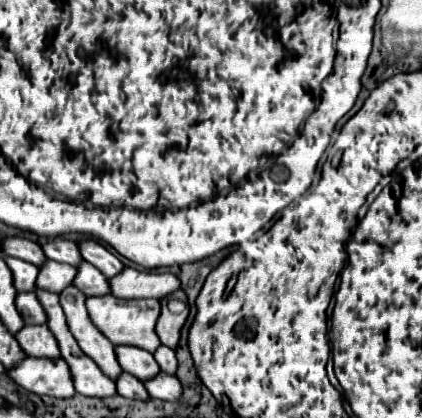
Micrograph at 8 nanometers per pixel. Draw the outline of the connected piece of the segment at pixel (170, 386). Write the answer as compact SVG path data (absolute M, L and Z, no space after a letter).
M157 373L157 377L145 381L145 389L151 397L163 401L177 401L183 391L179 379L171 373Z

